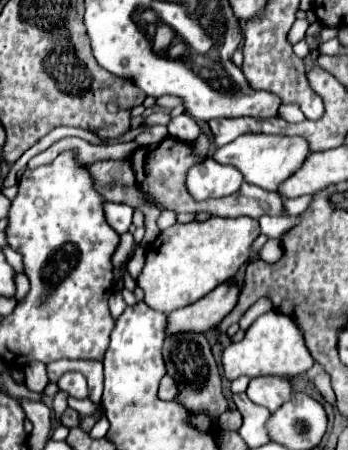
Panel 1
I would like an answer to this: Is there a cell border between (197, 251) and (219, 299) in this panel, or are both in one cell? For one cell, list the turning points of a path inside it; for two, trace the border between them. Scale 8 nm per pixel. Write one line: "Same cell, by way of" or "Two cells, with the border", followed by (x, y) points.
Two cells, with the border (168, 314), (177, 311), (177, 309), (195, 304), (199, 299), (206, 297), (211, 291), (214, 291), (215, 287), (223, 284), (227, 279), (233, 278)

